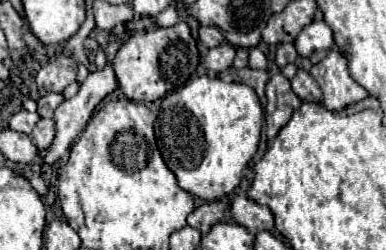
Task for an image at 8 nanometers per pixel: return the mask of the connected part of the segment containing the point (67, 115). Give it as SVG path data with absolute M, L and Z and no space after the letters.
M111 39L109 41L109 45L107 45L107 67L103 69L103 71L95 71L95 73L89 73L89 77L87 77L87 81L79 87L79 93L75 95L75 97L71 97L71 99L67 99L67 101L63 101L59 107L57 107L57 111L55 111L55 139L53 139L53 143L51 143L51 147L47 149L47 153L45 153L45 157L43 157L43 163L47 163L47 165L55 165L67 151L69 151L69 147L71 147L71 143L81 135L81 131L85 129L85 125L87 125L87 121L89 121L89 117L93 115L93 109L111 93L111 91L115 91L117 89L117 79L115 79L115 73L113 73L113 67L111 67L111 59L115 57L115 53L117 53L117 49L119 49L119 45L123 43L125 39Z

